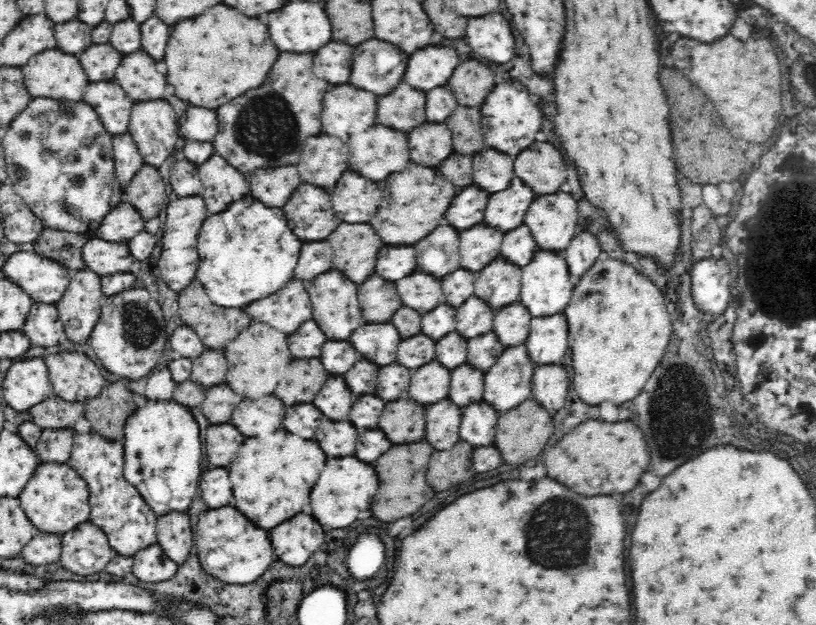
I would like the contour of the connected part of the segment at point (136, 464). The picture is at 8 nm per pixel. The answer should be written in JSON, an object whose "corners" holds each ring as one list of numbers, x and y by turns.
{"corners":[[147,399,126,422,122,443,125,456,123,475,138,489,151,511,158,518,168,515,170,510,188,512,202,474,202,440,190,408,174,400]]}

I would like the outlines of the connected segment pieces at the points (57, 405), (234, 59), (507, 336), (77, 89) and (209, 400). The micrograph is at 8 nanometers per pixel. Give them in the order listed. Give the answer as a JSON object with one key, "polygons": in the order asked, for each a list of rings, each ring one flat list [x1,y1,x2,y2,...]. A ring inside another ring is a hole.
{"polygons":[[[54,394,36,407,29,408,25,417,43,429,73,429,80,416,85,416,84,405,80,401,68,403]],[[218,4,198,20,186,20,170,32,168,48,164,54,168,66,168,84,176,88,176,96,184,102,218,108,236,96,258,88,268,76,278,58,278,50,270,40,268,28,242,12]],[[510,303,495,310,493,331,504,347,516,347,526,342,533,316,522,303]],[[60,50,42,52,42,56,34,56,34,60,30,60,22,72,26,90,35,99,83,100,88,76,84,74,76,56]],[[218,384,206,392,206,398,200,407,204,416,212,424,224,424,224,422,230,422,232,412,240,400,242,396,232,392,226,384]]]}

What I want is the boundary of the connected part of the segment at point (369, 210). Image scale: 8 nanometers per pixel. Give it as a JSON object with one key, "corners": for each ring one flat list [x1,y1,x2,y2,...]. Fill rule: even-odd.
{"corners":[[346,172,346,176,342,176,342,180,338,180,338,184,332,188,330,200,340,220,350,224,370,222,372,214,382,202,382,190,376,182,364,180,354,172]]}

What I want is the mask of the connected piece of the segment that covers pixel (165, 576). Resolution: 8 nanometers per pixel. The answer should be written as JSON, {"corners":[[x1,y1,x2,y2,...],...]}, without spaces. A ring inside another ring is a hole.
{"corners":[[157,543,133,556,133,573,139,582,158,584,174,578,179,566,168,558]]}

